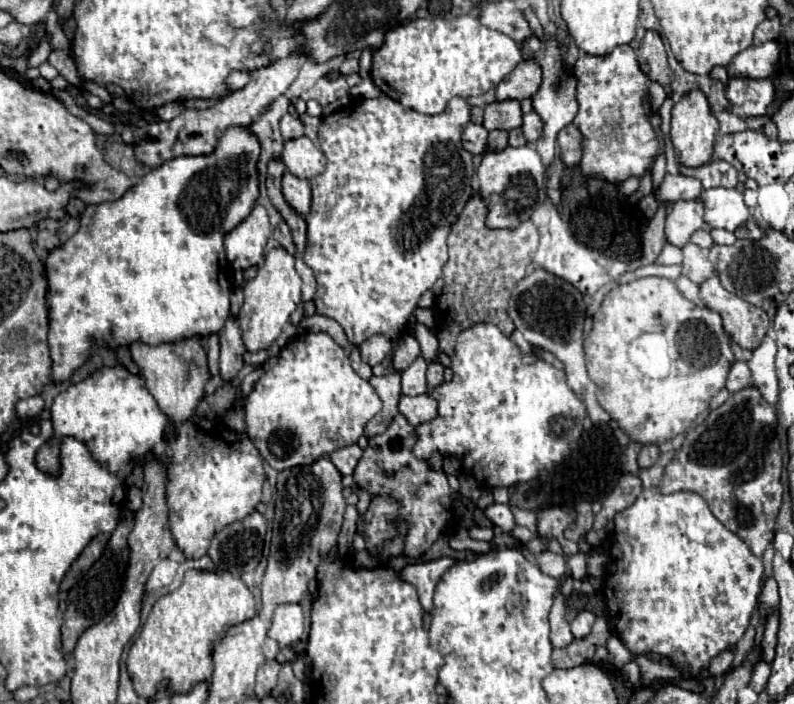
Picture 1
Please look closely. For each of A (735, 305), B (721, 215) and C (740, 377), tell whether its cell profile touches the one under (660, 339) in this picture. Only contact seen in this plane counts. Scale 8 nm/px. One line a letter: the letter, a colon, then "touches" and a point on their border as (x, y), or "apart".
A: touches (722, 322)
B: apart
C: touches (727, 374)

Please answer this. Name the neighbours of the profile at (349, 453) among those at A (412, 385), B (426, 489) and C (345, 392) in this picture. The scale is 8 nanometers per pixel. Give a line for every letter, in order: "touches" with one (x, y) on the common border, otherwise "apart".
A: apart
B: touches (357, 462)
C: touches (341, 448)

